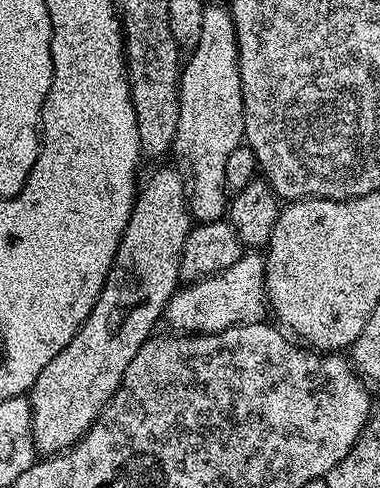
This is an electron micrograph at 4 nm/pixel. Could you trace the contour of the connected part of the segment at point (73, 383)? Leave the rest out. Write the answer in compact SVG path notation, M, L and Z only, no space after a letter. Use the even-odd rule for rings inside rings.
M162 168L150 176L146 185L141 185L134 198L134 209L128 218L128 226L120 238L120 246L116 250L116 258L110 267L108 278L98 295L98 301L92 306L88 318L80 326L80 330L40 370L40 378L30 388L30 429L35 453L43 457L65 452L76 441L81 440L84 433L94 424L94 419L102 412L102 408L112 398L112 394L120 386L124 378L124 370L128 370L128 362L140 350L145 340L151 339L155 331L154 323L163 319L166 304L174 295L180 284L180 258L184 250L184 242L192 227L192 217L188 203L188 184L183 173L174 168Z

